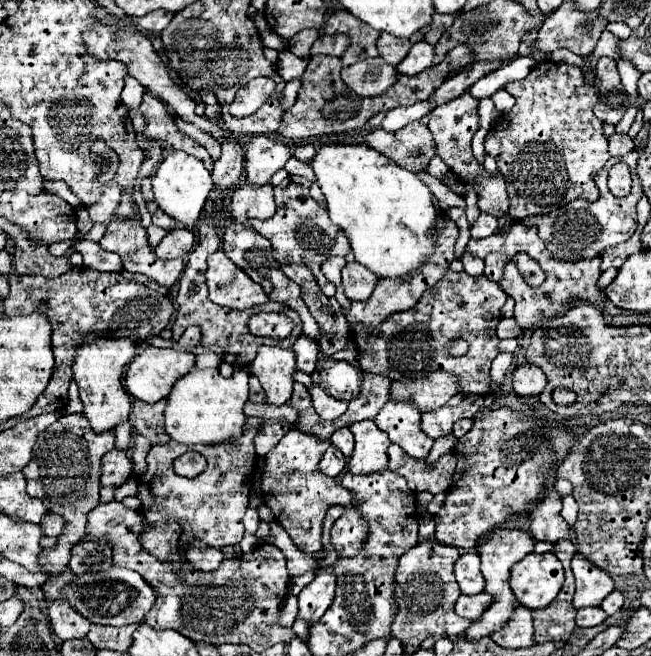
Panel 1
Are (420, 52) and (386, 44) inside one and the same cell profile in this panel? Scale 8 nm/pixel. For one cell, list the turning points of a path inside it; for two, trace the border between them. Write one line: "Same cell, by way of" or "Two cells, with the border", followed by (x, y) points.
Two cells, with the border (397, 68), (397, 65), (399, 65), (399, 63), (403, 61), (403, 59), (409, 54), (411, 47), (420, 38), (423, 37)

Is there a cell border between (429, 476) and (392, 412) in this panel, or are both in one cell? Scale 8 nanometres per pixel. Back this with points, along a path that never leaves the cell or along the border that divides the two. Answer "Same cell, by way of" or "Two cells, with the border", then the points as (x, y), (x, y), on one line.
Two cells, with the border (392, 444), (399, 445), (399, 447), (403, 449), (403, 451), (407, 455), (410, 455), (415, 459), (425, 460)

